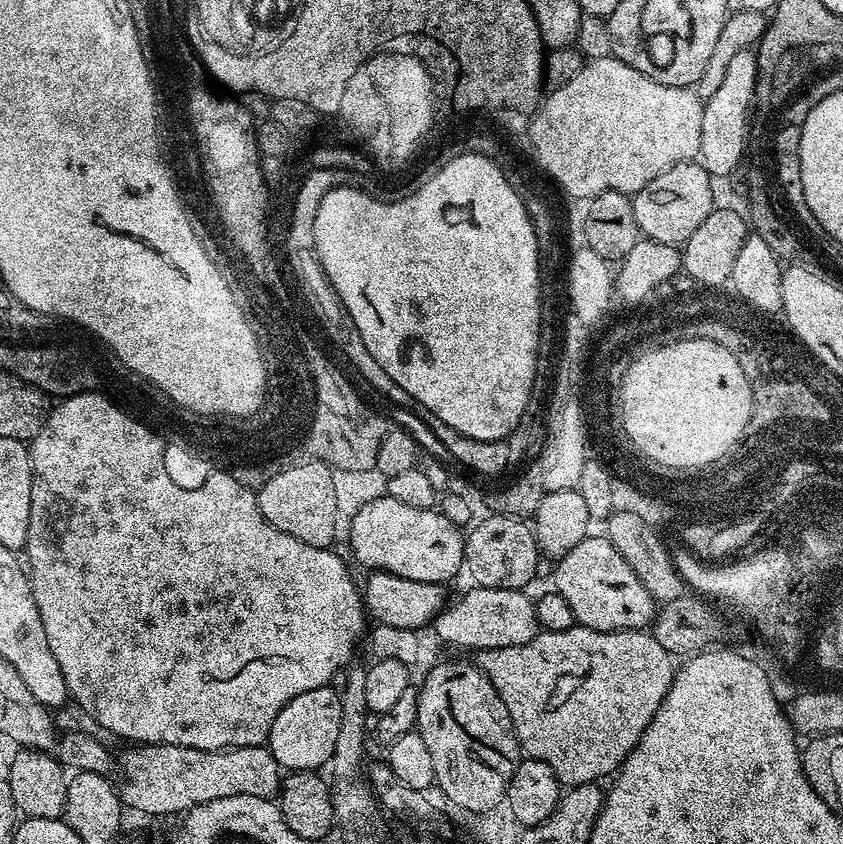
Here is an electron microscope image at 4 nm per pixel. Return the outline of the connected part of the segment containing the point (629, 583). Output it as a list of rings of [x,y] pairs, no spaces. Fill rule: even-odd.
[[[589,534],[584,537],[574,550],[570,550],[566,555],[559,557],[556,564],[556,584],[555,591],[570,602],[570,610],[574,610],[574,618],[577,625],[585,628],[593,628],[599,632],[631,632],[633,630],[644,630],[651,625],[657,611],[657,601],[653,600],[650,590],[642,586],[638,574],[630,570],[626,558],[618,554],[618,550],[608,541],[607,535]]]

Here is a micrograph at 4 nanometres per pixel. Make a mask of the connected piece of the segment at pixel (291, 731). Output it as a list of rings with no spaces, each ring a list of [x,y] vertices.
[[[329,686],[318,690],[306,690],[306,694],[298,694],[298,698],[291,700],[278,714],[278,718],[274,718],[266,747],[281,769],[287,770],[289,773],[320,770],[323,764],[325,767],[331,761],[334,754],[334,742],[338,738],[340,723],[342,723],[342,702],[336,688]]]

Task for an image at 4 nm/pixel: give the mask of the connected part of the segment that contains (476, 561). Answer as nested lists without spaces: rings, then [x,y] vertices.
[[[491,514],[481,524],[472,524],[464,537],[464,568],[472,575],[471,583],[481,588],[519,588],[527,589],[528,583],[536,576],[536,567],[542,561],[540,545],[536,542],[536,534],[531,523],[512,516]]]

